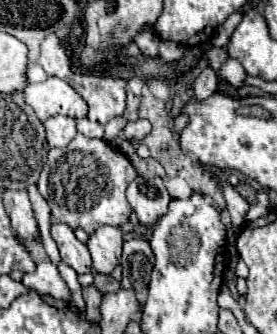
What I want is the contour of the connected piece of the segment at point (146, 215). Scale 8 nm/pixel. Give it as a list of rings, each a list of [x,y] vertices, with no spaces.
[[[137,177],[127,187],[127,199],[133,211],[139,217],[139,223],[145,227],[153,227],[165,213],[171,203],[171,195],[163,185],[163,179],[143,179]]]

